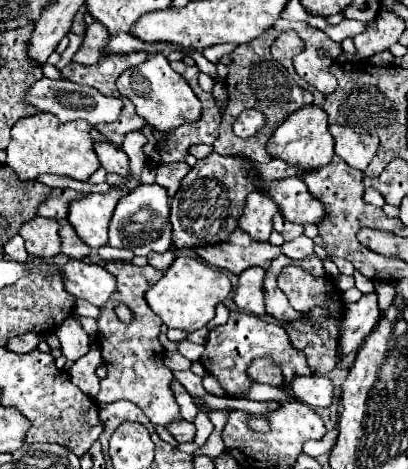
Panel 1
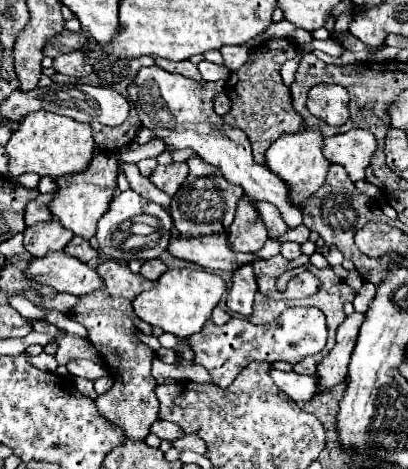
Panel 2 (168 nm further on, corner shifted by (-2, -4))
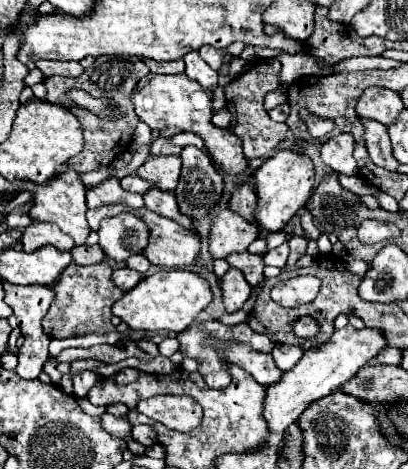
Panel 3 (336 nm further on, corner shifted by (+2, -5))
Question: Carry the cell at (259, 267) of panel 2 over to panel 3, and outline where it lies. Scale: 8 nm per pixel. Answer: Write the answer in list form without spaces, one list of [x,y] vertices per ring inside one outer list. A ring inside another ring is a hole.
[[[234,253],[228,257],[230,267],[238,267],[246,281],[250,285],[258,285],[260,281],[264,281],[264,257],[262,255],[252,255],[252,253]]]

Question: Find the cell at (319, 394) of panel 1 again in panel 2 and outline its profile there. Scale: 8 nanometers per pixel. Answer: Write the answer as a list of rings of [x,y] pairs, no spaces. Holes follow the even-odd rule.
[[[270,368],[270,376],[274,384],[294,402],[310,402],[314,398],[316,380],[312,376],[302,376],[296,372],[280,372],[276,368]]]

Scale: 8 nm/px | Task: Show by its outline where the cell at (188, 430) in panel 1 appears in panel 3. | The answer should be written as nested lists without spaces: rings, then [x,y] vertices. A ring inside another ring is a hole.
[[[136,425],[132,429],[132,439],[136,439],[144,447],[154,447],[154,445],[160,443],[158,433],[156,433],[156,429],[152,425]]]

